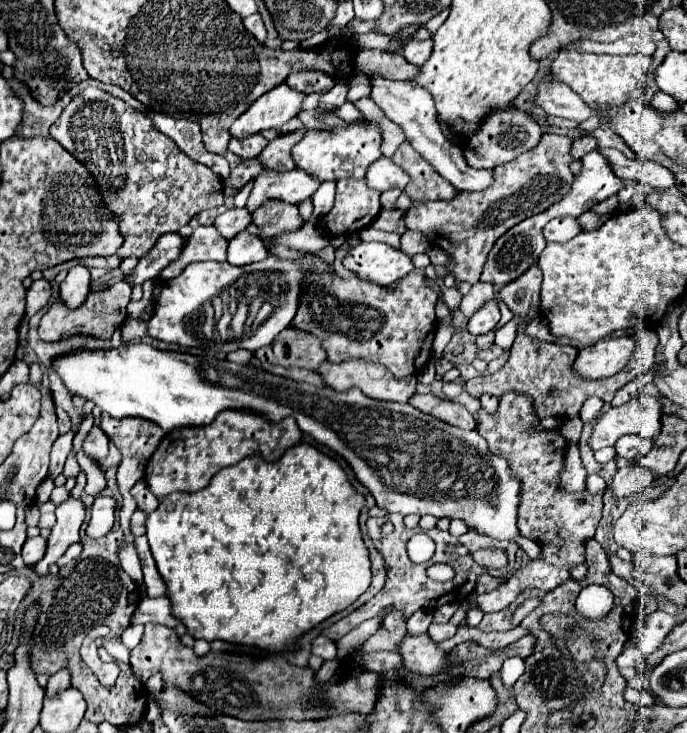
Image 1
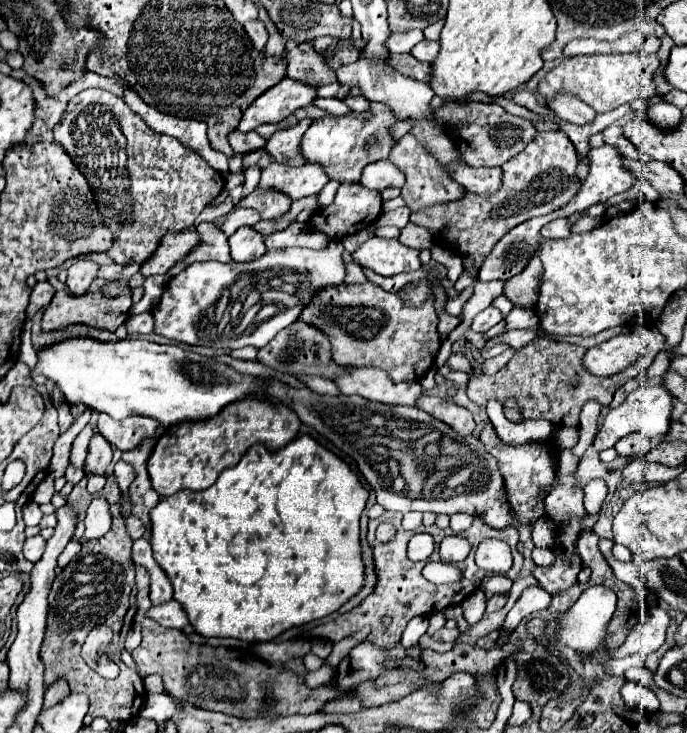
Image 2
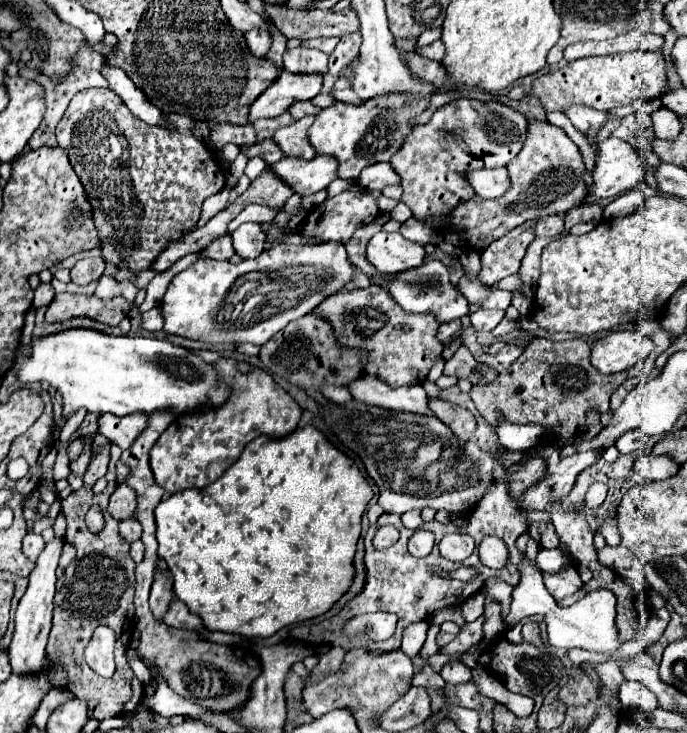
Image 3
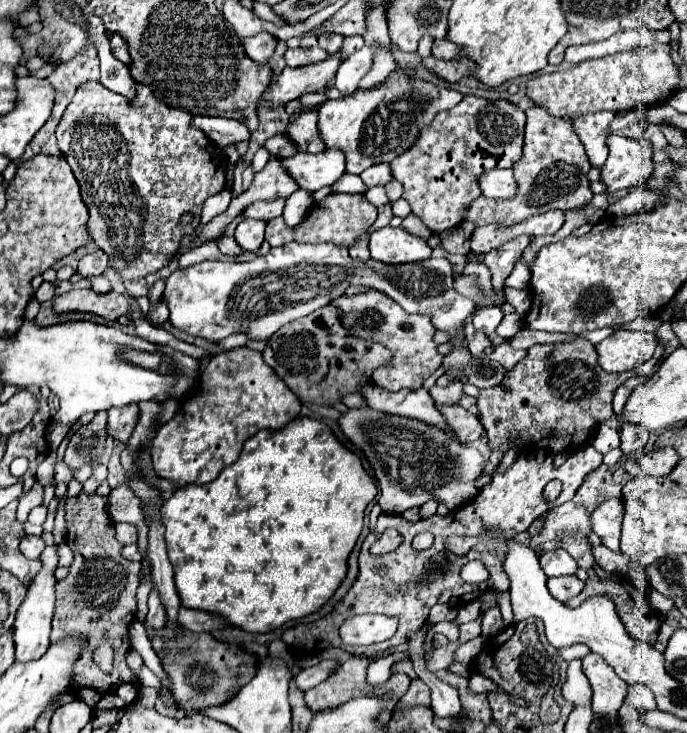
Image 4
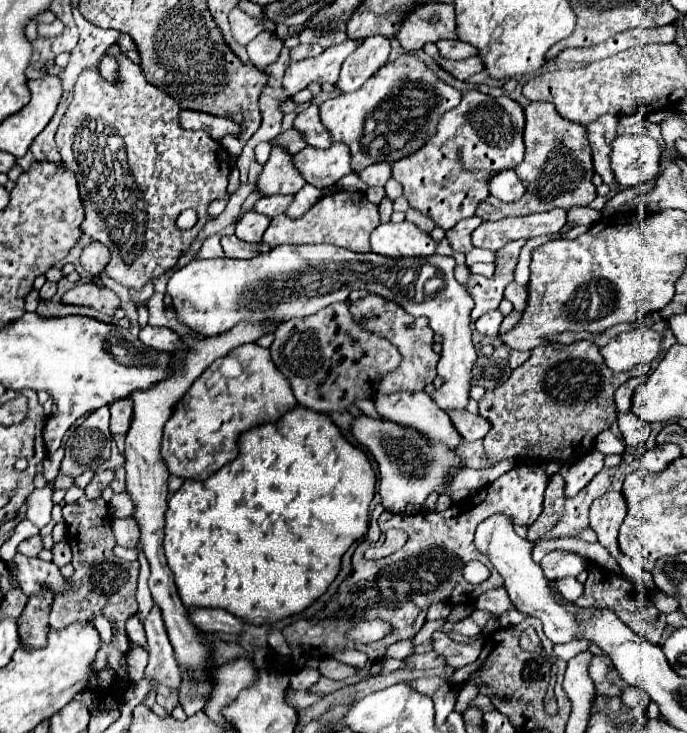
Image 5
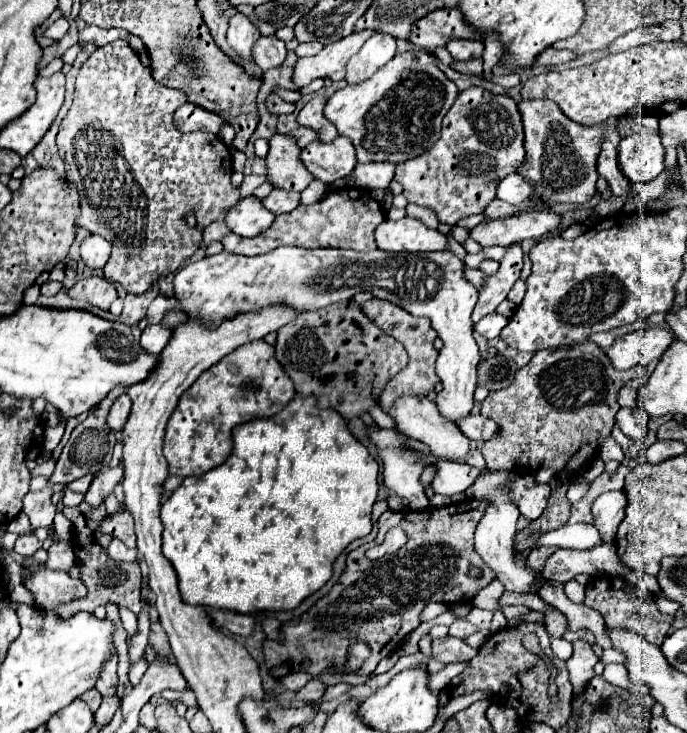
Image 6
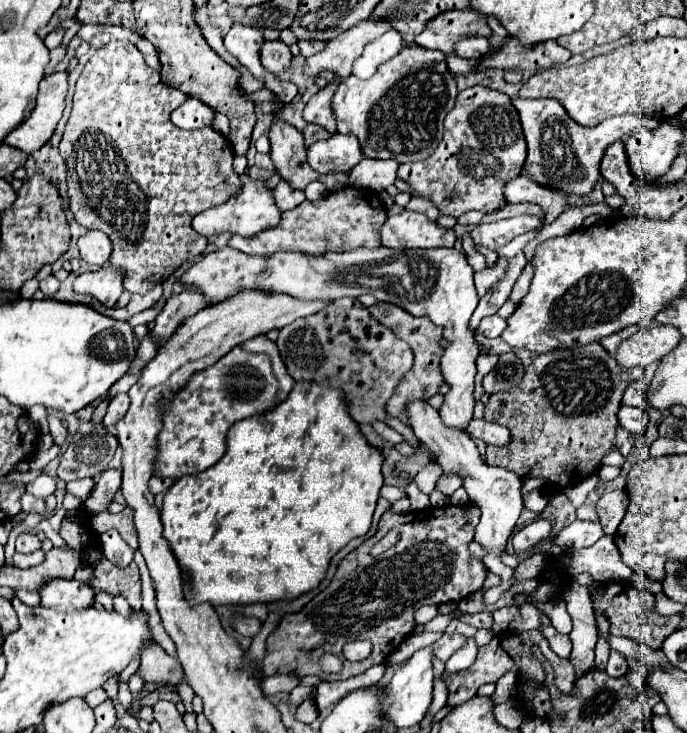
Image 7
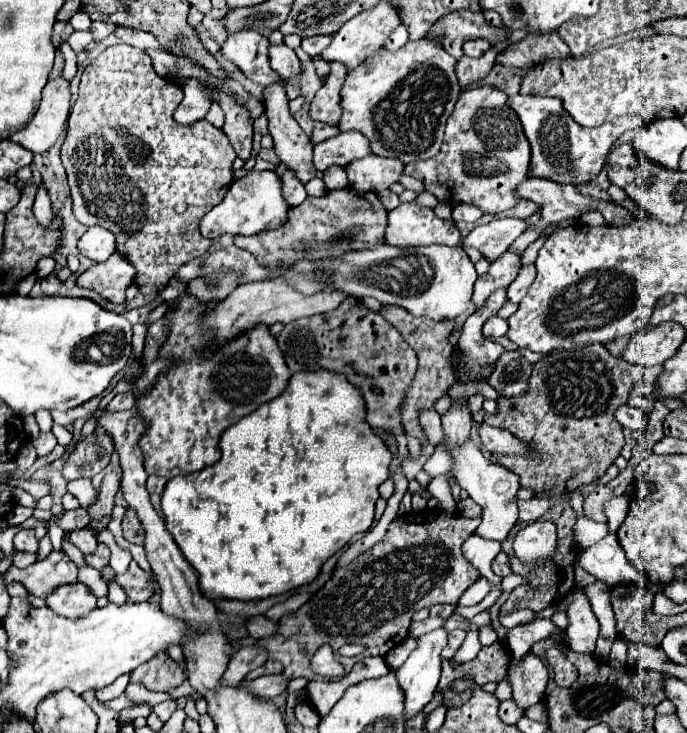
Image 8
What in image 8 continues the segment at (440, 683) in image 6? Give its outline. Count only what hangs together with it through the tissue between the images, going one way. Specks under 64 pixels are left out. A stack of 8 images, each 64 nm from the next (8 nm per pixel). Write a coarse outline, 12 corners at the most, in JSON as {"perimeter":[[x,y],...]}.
{"perimeter":[[468,632],[464,644],[454,654],[454,664],[474,660],[480,652],[478,632]]}

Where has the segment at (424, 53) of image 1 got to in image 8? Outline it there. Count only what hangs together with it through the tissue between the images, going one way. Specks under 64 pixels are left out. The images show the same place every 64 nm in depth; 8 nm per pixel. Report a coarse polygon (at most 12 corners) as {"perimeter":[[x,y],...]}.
{"perimeter":[[468,40],[462,46],[466,56],[482,56],[490,48],[488,42]]}

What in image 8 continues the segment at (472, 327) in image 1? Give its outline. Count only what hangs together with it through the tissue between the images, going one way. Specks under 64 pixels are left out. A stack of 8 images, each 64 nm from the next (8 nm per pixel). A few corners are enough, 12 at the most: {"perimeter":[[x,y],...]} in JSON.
{"perimeter":[[500,316],[488,318],[482,334],[500,338],[508,332],[508,322]]}

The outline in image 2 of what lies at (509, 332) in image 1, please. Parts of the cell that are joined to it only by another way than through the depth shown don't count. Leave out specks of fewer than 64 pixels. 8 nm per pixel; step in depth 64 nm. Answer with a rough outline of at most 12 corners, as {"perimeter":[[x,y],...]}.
{"perimeter":[[514,308],[506,316],[504,332],[536,329],[547,338],[538,328],[539,318],[532,310]]}

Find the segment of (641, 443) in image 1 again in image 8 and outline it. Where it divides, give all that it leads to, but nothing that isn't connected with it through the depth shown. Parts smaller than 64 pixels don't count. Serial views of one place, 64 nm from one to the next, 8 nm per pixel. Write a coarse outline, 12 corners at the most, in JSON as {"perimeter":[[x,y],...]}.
{"perimeter":[[624,404],[616,410],[616,420],[624,428],[644,432],[648,416]]}

